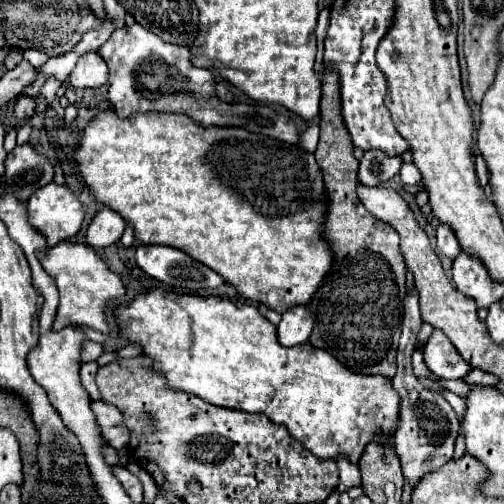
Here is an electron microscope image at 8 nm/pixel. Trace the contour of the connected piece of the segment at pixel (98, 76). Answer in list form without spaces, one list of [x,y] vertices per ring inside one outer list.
[[[96,51],[84,55],[70,75],[70,85],[80,89],[98,89],[108,81],[108,67]]]

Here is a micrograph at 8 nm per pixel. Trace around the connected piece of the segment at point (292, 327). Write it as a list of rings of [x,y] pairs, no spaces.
[[[304,305],[290,307],[286,313],[282,313],[282,321],[278,325],[278,341],[284,347],[294,347],[300,343],[306,343],[314,327],[312,313]]]

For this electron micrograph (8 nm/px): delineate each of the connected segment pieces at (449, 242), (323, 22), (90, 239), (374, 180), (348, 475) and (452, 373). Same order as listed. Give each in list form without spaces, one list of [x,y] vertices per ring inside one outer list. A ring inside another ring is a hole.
[[[440,225],[436,231],[436,247],[438,247],[440,257],[448,257],[450,261],[454,261],[460,251],[460,245],[456,243],[452,231],[448,231],[448,227],[444,227],[444,225]]]
[[[324,8],[319,12],[318,22],[316,26],[316,38],[317,41],[324,41],[329,26],[330,12],[327,8]]]
[[[104,207],[90,221],[90,225],[86,229],[86,243],[94,249],[96,247],[108,247],[122,237],[124,229],[126,229],[124,219],[118,213]]]
[[[366,151],[360,159],[358,167],[358,179],[364,185],[382,185],[388,179],[392,179],[402,167],[400,157],[384,155],[382,151]]]
[[[342,455],[336,459],[336,465],[340,469],[340,485],[338,485],[340,493],[344,493],[352,487],[360,487],[362,479],[360,479],[360,469],[356,463],[352,463],[346,455]]]
[[[434,329],[430,341],[424,345],[424,361],[440,379],[464,379],[472,371],[472,367],[460,357],[452,341],[440,329]]]

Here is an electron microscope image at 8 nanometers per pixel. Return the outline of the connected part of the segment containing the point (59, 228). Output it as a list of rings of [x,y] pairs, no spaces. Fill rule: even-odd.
[[[48,183],[40,187],[26,203],[28,223],[52,247],[60,239],[70,239],[80,231],[84,211],[78,197],[66,187]]]

